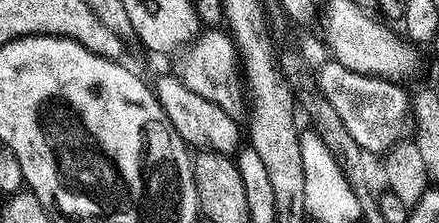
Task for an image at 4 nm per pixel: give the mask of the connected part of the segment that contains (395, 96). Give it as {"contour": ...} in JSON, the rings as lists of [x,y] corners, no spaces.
{"contour":[[[333,60],[327,62],[318,71],[319,90],[335,109],[356,144],[360,144],[370,154],[379,156],[399,145],[403,141],[402,133],[406,125],[408,128],[412,122],[411,95],[406,95],[399,83],[352,72]]]}

